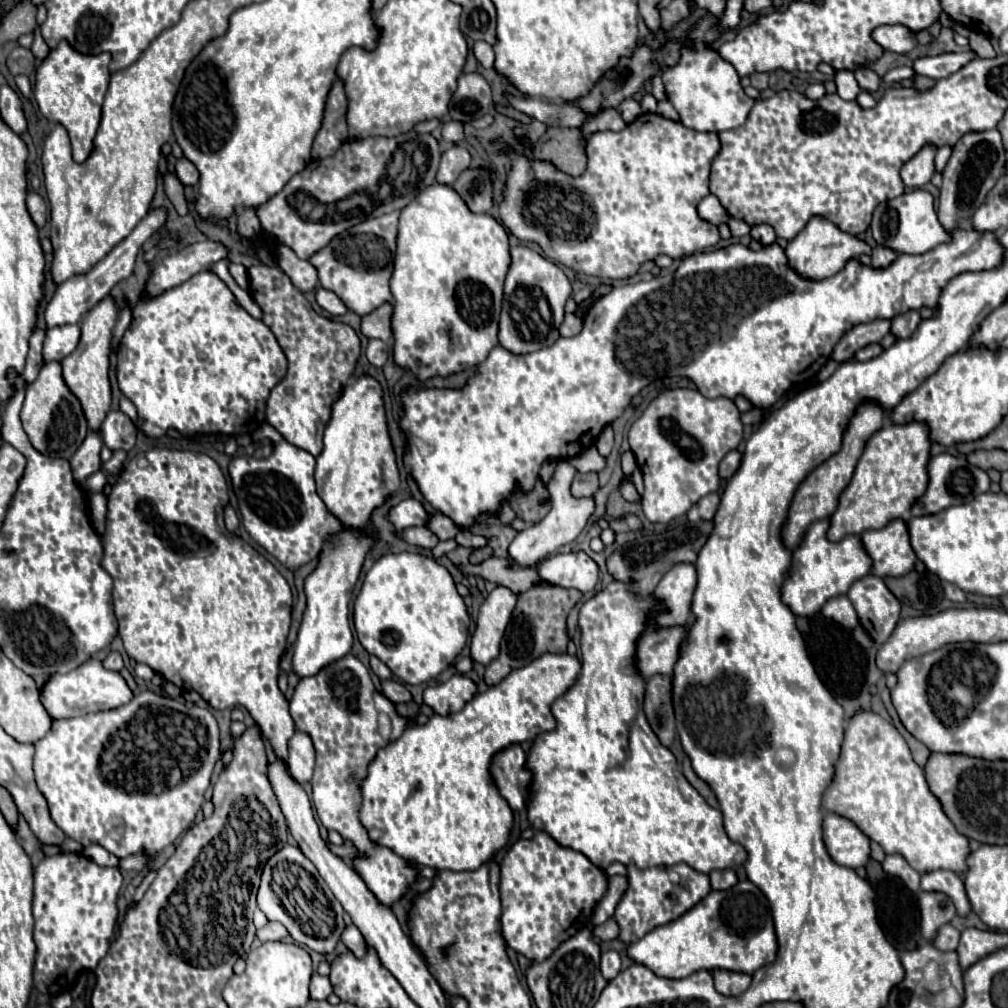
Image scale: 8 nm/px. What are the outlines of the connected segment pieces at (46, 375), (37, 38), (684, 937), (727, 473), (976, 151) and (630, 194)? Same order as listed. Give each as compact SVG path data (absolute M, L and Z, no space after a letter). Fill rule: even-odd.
M57 361L45 363L37 379L27 387L23 409L21 409L21 425L31 445L47 457L69 459L83 443L87 435L87 421L83 417L77 397L65 385L61 377L61 365Z
M35 33L35 35L33 35L33 45L31 45L31 51L33 51L33 55L35 55L37 59L43 59L43 57L47 57L47 51L49 51L49 47L47 47L47 43L43 41L43 37L41 37L39 33Z
M739 881L727 891L711 891L679 919L663 927L655 927L655 931L629 945L627 953L633 961L653 969L659 977L681 979L699 969L713 971L719 967L751 975L757 969L773 963L777 949L777 935L765 895L751 881ZM741 943L745 949L739 947Z
M729 451L723 459L721 459L721 463L719 463L719 477L721 479L729 479L735 471L737 471L737 467L739 467L739 451Z
M997 129L991 131L971 131L965 133L953 147L953 155L943 169L943 185L939 195L939 221L945 229L955 229L967 223L973 217L975 209L983 203L985 195L1003 175L1005 167L1005 149L1001 145L1001 135Z
M657 113L639 115L619 133L599 131L593 161L589 161L587 171L579 177L559 171L549 161L537 161L531 155L503 147L503 153L511 159L511 169L503 187L499 217L517 239L537 243L553 263L561 263L585 275L629 279L637 273L641 263L657 255L667 255L675 261L713 247L719 241L717 227L697 213L699 201L709 193L709 167L717 151L719 139L715 133L691 131L679 121L659 117Z

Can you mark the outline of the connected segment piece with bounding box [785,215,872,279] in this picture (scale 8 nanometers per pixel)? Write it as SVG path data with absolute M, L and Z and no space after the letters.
M819 215L811 217L809 223L803 227L803 231L799 231L797 237L793 237L789 241L789 245L785 247L785 253L787 253L787 259L789 259L791 267L795 271L799 271L807 279L825 279L825 277L831 277L837 271L841 271L843 265L849 259L855 259L861 253L867 253L867 255L871 256L871 252L872 248L865 241L861 241L859 237L855 237L851 233L841 231L829 219L819 217Z

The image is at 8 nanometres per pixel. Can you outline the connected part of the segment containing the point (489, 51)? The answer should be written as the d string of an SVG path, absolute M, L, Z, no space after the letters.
M475 41L473 53L475 53L477 61L479 61L479 63L483 63L483 67L487 67L487 69L491 69L491 67L493 67L495 55L493 55L493 47L491 47L489 43L483 43L483 41Z

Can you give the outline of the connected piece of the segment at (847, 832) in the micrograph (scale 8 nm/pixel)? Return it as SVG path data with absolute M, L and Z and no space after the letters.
M825 813L823 841L829 857L837 865L857 869L863 867L869 859L869 837L863 835L853 821L837 813Z

